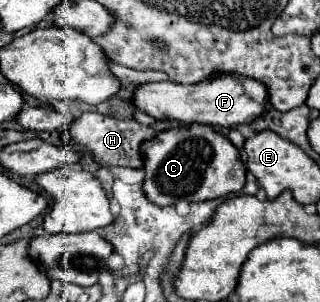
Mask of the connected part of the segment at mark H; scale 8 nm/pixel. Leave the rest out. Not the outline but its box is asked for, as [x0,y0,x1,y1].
[62,113,154,167]

